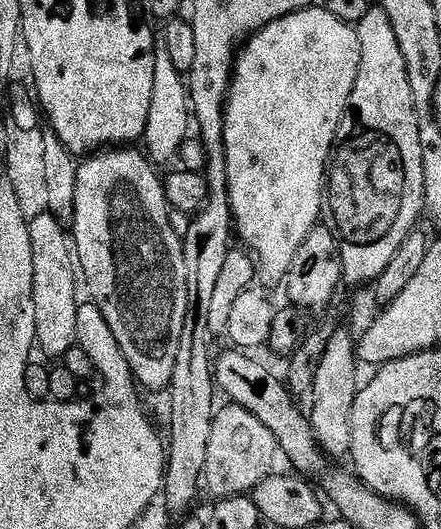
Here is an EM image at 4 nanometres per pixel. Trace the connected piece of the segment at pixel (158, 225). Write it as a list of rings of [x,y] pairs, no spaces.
[[[103,149],[89,157],[83,158],[78,163],[78,176],[76,177],[76,209],[72,224],[72,251],[76,256],[79,268],[86,270],[86,287],[90,290],[89,298],[104,313],[106,329],[111,340],[119,351],[124,353],[128,365],[132,369],[135,380],[143,388],[162,387],[169,388],[172,381],[172,369],[176,369],[176,353],[180,353],[180,333],[184,333],[184,321],[188,313],[188,285],[186,284],[186,270],[184,269],[184,253],[182,252],[183,236],[174,228],[170,220],[172,208],[166,202],[166,189],[163,176],[154,172],[155,164],[141,150],[138,149]]]

